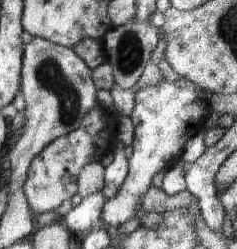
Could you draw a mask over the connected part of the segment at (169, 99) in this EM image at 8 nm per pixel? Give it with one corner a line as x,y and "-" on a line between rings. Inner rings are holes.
165,58
158,63
158,67
162,71
163,81
156,86
146,85
135,92
135,105
130,115
134,125
133,154
128,159
129,171
123,185
103,206
100,221
105,228
119,228
128,223
152,186
153,177
181,159
185,143
202,131
207,120
208,104
200,103
199,99
205,97
205,91
175,84
181,77
172,70

